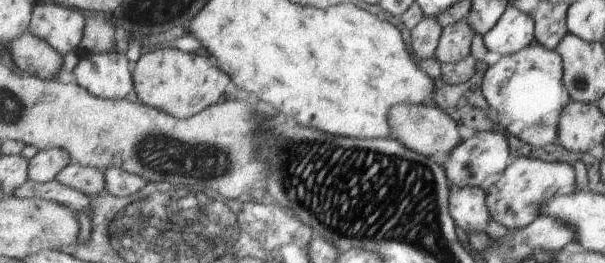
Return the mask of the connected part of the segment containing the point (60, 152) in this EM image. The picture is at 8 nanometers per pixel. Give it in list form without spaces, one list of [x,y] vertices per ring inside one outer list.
[[[55,147],[47,151],[38,151],[30,159],[28,178],[38,183],[55,181],[57,175],[72,163],[72,156],[65,149]]]

